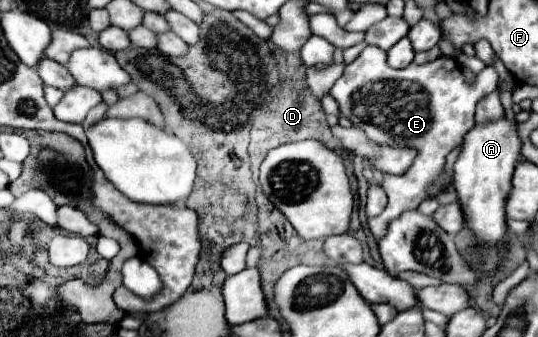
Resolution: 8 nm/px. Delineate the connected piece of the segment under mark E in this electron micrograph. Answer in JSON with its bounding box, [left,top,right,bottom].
[330,46,498,240]

